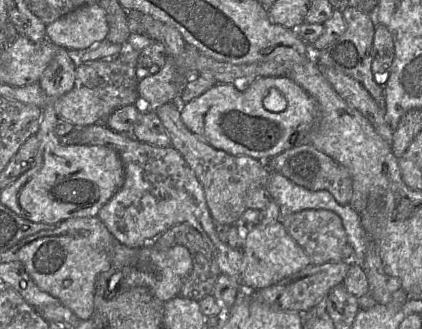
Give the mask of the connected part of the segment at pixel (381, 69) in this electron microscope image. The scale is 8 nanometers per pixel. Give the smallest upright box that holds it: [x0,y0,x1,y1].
[371,24,394,87]

